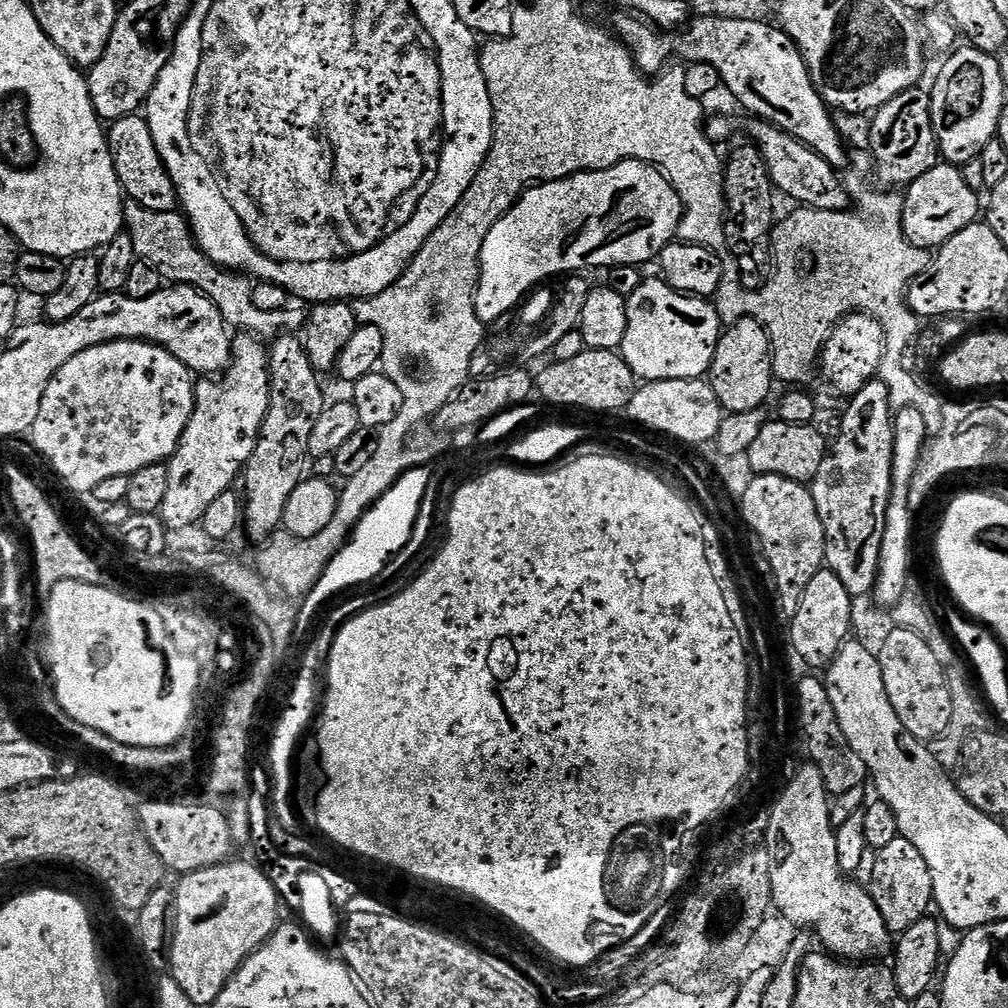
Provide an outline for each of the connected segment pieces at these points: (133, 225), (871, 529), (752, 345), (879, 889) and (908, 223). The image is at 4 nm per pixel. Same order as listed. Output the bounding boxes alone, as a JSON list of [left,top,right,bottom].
[[124,200,308,342],[810,378,894,598],[707,320,774,413],[870,835,933,934],[902,162,982,250]]

